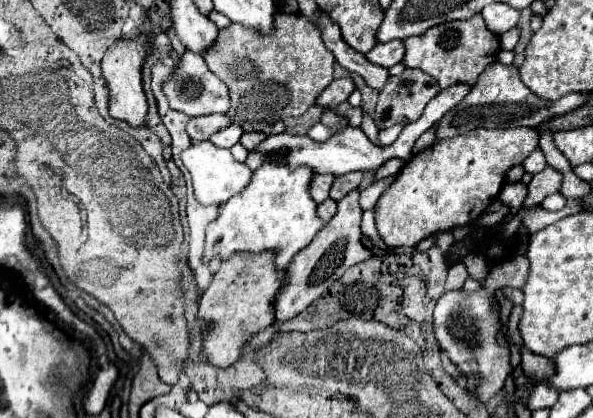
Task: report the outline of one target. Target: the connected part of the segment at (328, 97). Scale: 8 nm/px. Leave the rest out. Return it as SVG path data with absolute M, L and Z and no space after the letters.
M351 78L333 80L325 88L325 92L321 92L321 96L317 98L317 104L319 106L337 106L337 104L345 102L353 90L355 90L355 82Z

